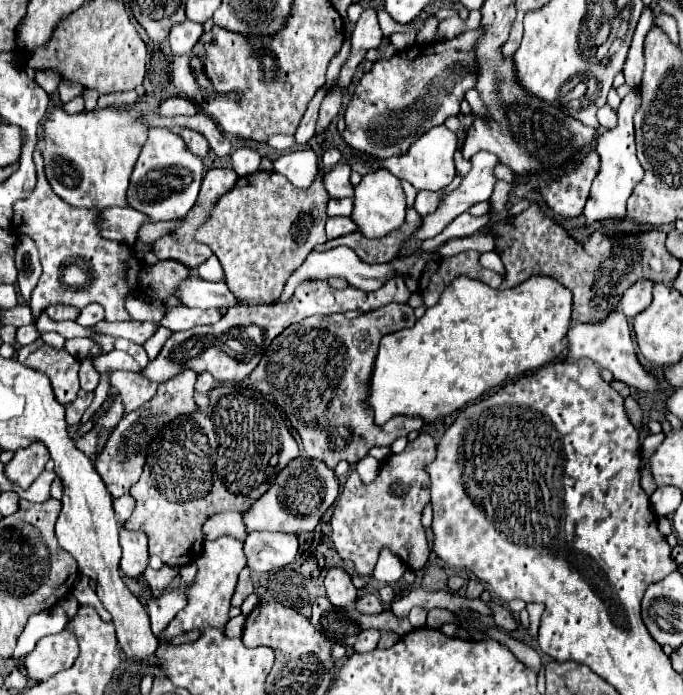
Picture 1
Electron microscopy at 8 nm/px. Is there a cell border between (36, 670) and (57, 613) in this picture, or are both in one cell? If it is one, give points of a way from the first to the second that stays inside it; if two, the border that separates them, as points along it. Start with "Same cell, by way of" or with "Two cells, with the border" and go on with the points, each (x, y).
Two cells, with the border (25, 657), (29, 653), (31, 653), (33, 649), (35, 649), (37, 643), (39, 642), (39, 639), (42, 639), (47, 635), (62, 633), (65, 629)

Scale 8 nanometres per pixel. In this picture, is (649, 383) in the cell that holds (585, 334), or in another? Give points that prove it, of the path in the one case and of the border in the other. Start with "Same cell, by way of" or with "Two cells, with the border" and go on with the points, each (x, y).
Same cell, by way of (606, 336), (623, 359)

